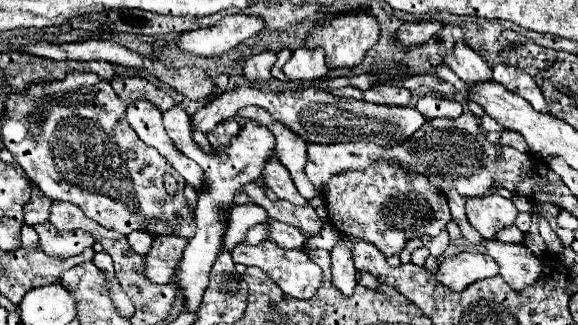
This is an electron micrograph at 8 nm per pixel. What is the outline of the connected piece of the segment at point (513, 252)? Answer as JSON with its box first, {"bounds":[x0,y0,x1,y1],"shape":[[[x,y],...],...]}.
{"bounds":[482,241,542,291],"shape":[[[486,241],[486,245],[482,247],[498,263],[500,275],[514,291],[522,291],[534,285],[534,281],[542,273],[542,259],[524,245]]]}

